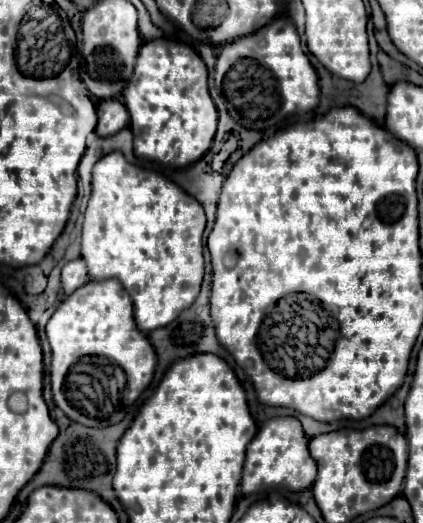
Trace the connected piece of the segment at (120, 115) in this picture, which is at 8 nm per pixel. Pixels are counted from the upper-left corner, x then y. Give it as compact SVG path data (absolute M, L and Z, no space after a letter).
M102 100L98 104L98 136L112 136L128 126L128 110L118 100Z

